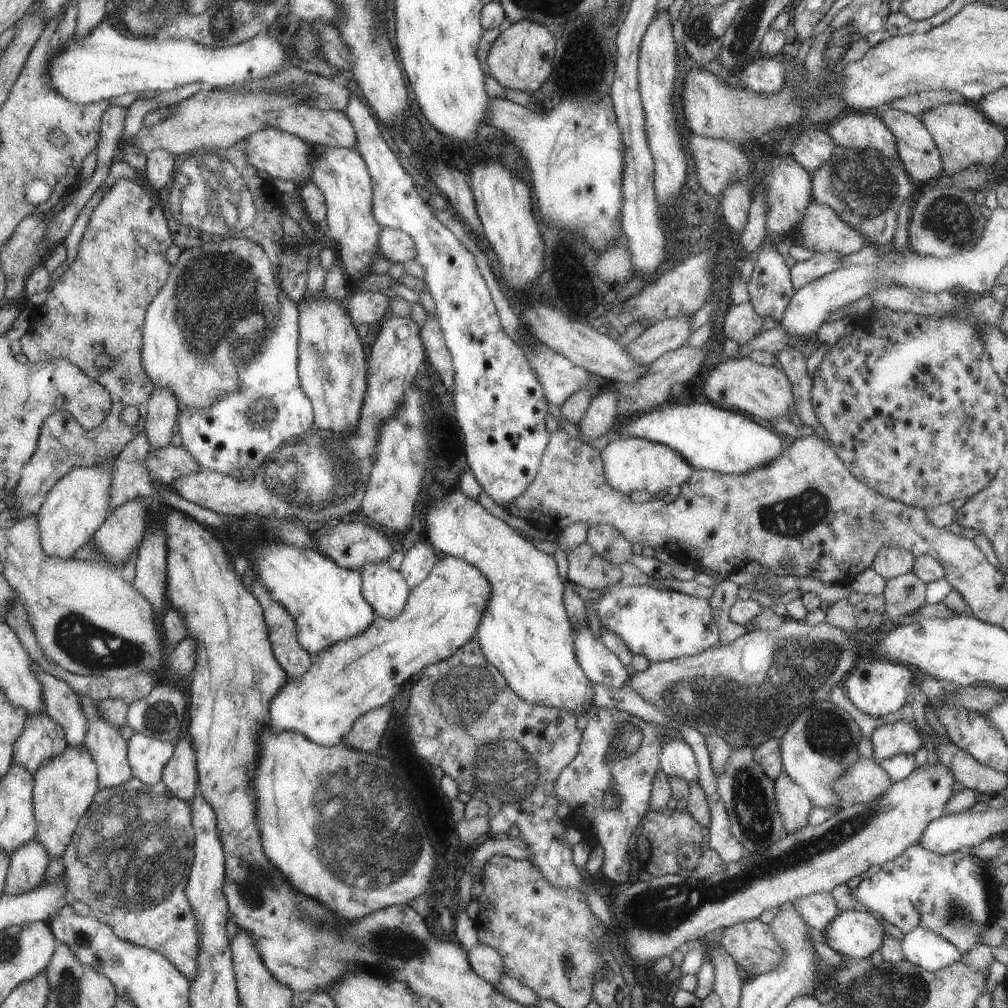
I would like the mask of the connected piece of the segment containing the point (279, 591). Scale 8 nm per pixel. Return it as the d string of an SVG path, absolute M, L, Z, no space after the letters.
M268 537L261 542L255 542L255 545L258 548L249 557L252 559L251 568L264 582L265 588L270 591L272 597L279 601L294 618L298 630L298 642L301 649L304 649L309 656L317 655L332 647L333 644L359 635L373 623L375 614L372 612L372 606L363 598L361 589L363 578L359 571L343 569L335 561L320 555L317 551L305 551L283 545L278 541L269 540Z

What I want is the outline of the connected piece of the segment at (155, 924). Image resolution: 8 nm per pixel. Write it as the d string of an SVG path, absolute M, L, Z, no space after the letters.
M132 777L128 782L119 787L100 790L95 796L92 808L85 814L84 819L81 820L63 860L66 869L65 876L67 876L68 891L72 900L87 904L92 909L92 916L97 917L100 922L106 923L122 940L161 953L191 982L196 974L197 936L193 914L187 900L185 900L185 894L183 894L183 886L186 886L187 872L190 872L191 858L194 856L193 844L195 834L191 824L189 824L189 820L181 822L181 816L189 816L189 808L185 806L185 802L173 797L161 781L155 785L145 785Z

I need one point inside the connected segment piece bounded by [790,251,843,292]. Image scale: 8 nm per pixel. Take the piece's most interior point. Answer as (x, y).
(821, 263)

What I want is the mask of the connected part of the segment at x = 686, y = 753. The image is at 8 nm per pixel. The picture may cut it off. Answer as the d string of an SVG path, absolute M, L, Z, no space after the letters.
M663 735L660 744L659 768L666 775L683 779L687 784L696 782L695 754L682 739Z

